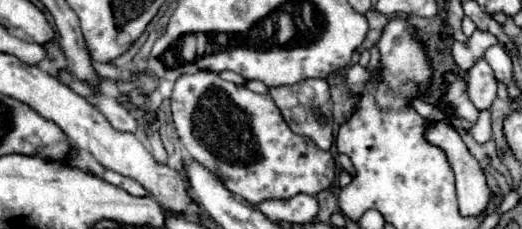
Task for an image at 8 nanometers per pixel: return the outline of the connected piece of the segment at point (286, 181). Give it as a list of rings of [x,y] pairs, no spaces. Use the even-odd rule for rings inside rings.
[[[215,72],[183,74],[173,88],[171,112],[175,130],[185,148],[189,150],[191,158],[217,174],[219,180],[235,196],[247,200],[249,204],[259,204],[265,200],[285,200],[293,198],[295,194],[317,196],[319,192],[327,190],[335,180],[333,156],[329,152],[319,150],[305,136],[293,134],[269,94],[257,94],[247,90],[245,86],[225,82]]]

